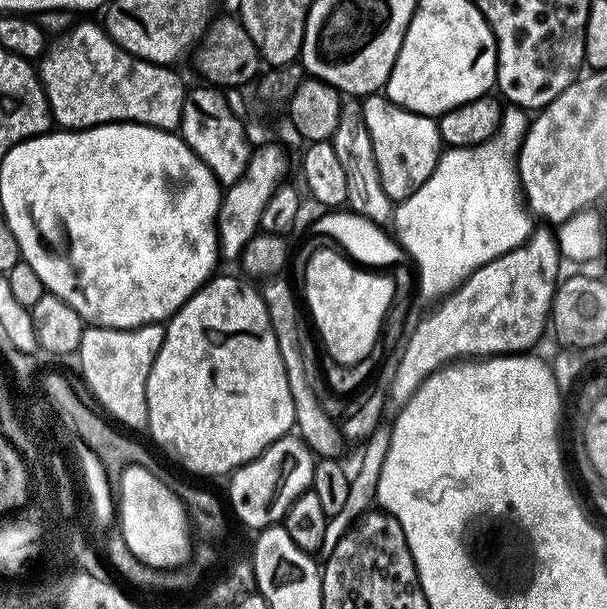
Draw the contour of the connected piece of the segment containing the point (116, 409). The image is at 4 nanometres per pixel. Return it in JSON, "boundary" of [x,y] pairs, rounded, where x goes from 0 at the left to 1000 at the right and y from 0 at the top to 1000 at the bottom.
{"boundary":[[[262,530],[234,534],[224,540],[143,537],[137,542],[133,563],[127,575],[130,606],[137,611],[137,619],[143,624],[152,649],[163,657],[161,670],[185,693],[198,691],[198,695],[189,695],[201,700],[204,706],[241,706],[239,629],[245,622],[252,589],[270,557],[272,539]]]}

